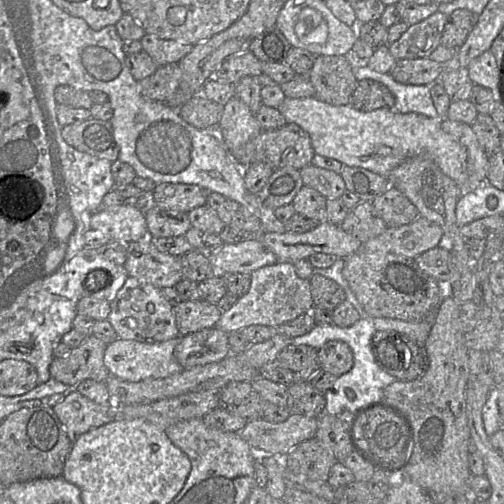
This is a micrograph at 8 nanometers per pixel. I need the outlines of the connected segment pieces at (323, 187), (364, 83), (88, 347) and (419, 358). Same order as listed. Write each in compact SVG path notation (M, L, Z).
M312 164L300 170L303 185L310 187L326 199L340 199L346 190L341 174L316 167Z
M357 80L350 105L362 112L394 109L394 94L386 85L376 80Z
M86 336L68 355L53 358L49 367L50 376L71 389L84 380L105 383L110 374L103 362L106 346L107 344L96 336Z
M375 331L371 351L381 369L398 380L416 380L428 369L424 345L418 345L395 331Z

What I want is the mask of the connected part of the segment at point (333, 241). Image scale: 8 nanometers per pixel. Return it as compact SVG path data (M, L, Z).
M328 221L301 234L266 232L261 242L275 254L278 262L295 263L316 253L345 259L362 249L362 242Z

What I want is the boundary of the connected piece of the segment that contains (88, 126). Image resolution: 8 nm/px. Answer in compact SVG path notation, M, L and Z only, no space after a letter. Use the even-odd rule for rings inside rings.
M90 117L81 123L64 126L62 137L78 151L110 162L118 159L119 147L114 139L110 121Z

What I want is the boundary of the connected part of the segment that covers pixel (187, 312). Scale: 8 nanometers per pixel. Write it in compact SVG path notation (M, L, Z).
M201 298L181 301L173 307L173 310L180 336L215 327L222 314L217 304L211 304Z

